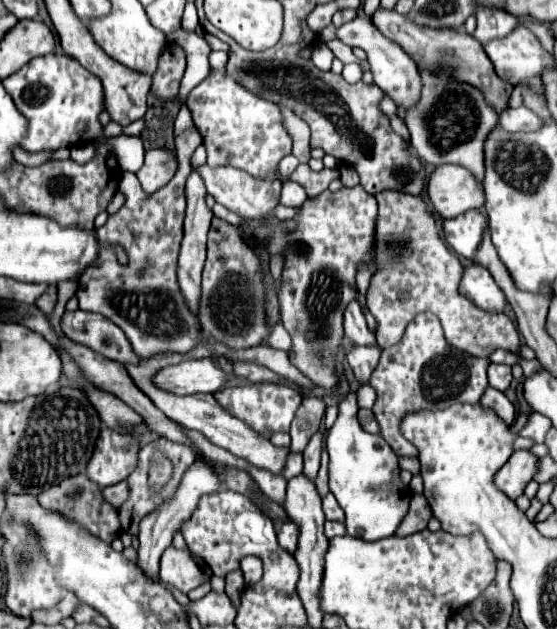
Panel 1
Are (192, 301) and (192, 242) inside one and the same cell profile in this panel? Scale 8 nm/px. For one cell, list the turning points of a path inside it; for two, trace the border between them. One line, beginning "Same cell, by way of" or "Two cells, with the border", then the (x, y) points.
Same cell, by way of (196, 286)

